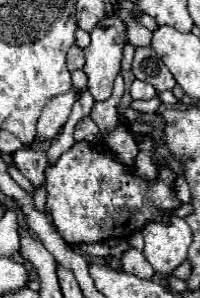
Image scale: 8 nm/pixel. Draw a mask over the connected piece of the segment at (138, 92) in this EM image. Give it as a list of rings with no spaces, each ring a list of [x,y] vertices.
[[[134,79],[132,87],[130,87],[130,95],[132,95],[132,99],[152,99],[152,97],[156,97],[156,89],[148,83]]]

